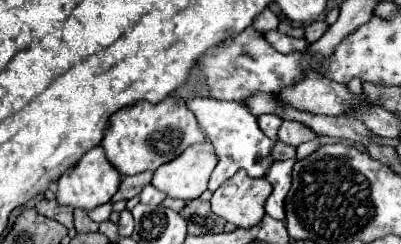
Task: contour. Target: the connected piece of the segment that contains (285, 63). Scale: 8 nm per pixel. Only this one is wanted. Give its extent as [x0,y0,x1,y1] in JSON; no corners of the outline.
[198,26,304,102]

